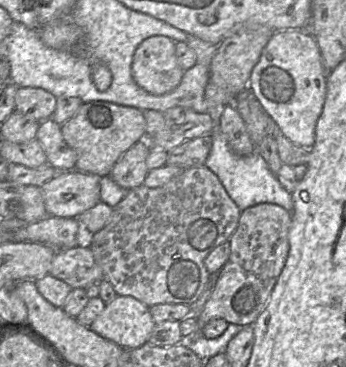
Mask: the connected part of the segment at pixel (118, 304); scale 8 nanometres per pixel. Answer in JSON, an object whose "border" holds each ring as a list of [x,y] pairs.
{"border":[[[117,295],[89,329],[129,351],[145,345],[154,326],[149,307],[131,296]]]}

